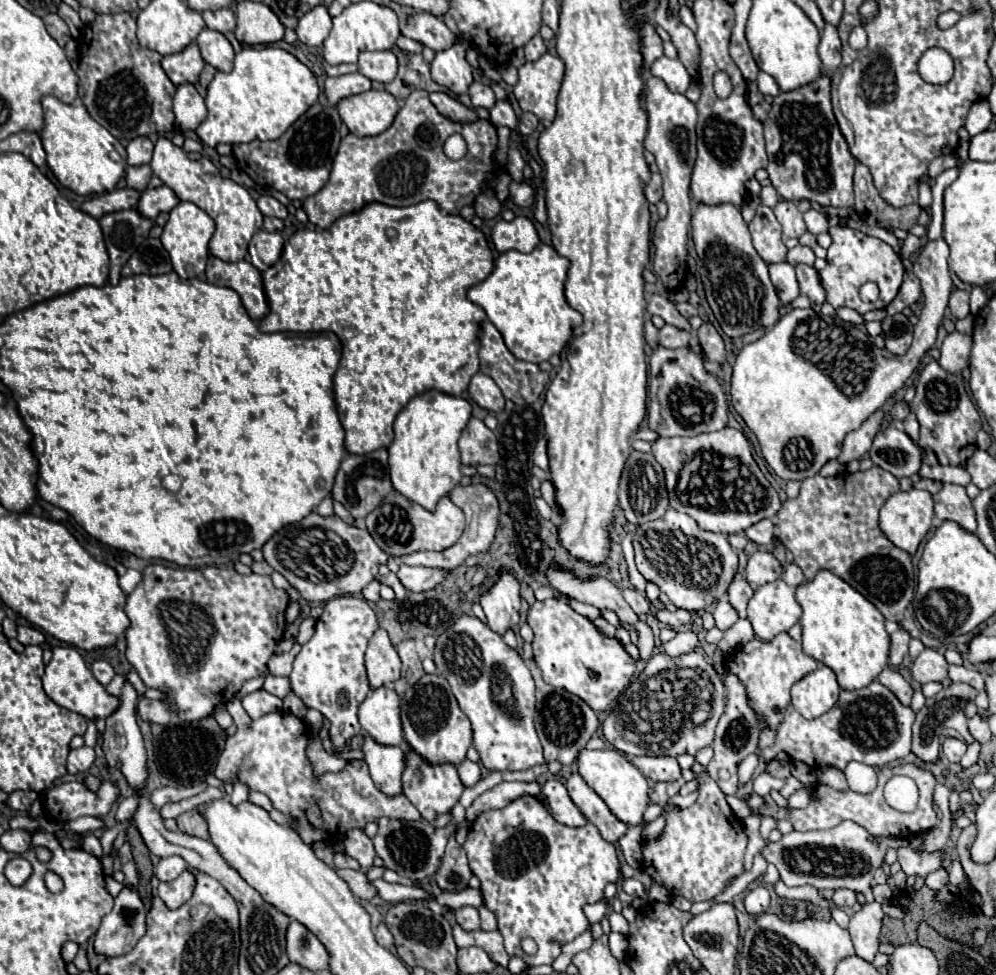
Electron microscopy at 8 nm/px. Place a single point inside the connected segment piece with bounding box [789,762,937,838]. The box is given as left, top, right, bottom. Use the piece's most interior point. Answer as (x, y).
(828, 807)

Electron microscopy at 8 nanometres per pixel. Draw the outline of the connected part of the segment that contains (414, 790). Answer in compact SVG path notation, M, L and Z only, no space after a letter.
M405 742L405 772L403 772L403 794L411 800L411 804L421 812L423 820L433 820L439 814L447 814L455 802L459 800L461 792L465 790L457 766L443 762L443 764L431 764L421 754L413 752L409 744Z

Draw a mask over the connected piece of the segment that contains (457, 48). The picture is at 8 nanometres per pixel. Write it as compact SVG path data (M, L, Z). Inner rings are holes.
M459 36L459 40L453 46L437 52L431 62L433 80L449 88L453 94L467 92L469 84L473 82L473 68L467 62L469 46L471 44Z

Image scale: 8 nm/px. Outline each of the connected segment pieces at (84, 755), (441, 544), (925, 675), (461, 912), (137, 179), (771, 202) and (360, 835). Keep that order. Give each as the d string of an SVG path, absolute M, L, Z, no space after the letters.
M83 746L83 748L71 750L67 760L67 770L69 774L81 774L81 772L87 772L93 766L93 762L95 762L95 750L89 746Z
M393 490L369 516L365 516L365 526L373 536L373 540L385 552L389 552L391 556L401 556L415 550L445 550L453 546L463 532L465 520L461 508L457 508L449 500L449 496L443 496L437 502L435 510L429 512L419 504L413 504L409 498L401 496L397 490Z
M925 648L917 660L913 662L913 678L919 684L925 682L941 682L943 678L947 678L947 662L943 658L941 652L933 650L933 648Z
M463 906L463 908L455 910L455 918L463 930L477 930L479 928L479 912L473 906Z
M127 166L125 170L125 180L127 180L127 186L129 188L137 188L139 192L143 192L149 184L149 178L151 178L151 166Z
M767 186L767 188L763 188L763 190L761 190L761 204L765 204L765 206L773 208L777 202L779 202L779 194L775 192L775 188L773 188L773 186Z
M349 830L345 834L343 844L345 844L347 856L355 858L361 864L361 870L369 870L371 868L373 858L375 858L375 848L373 848L371 838L363 830Z

